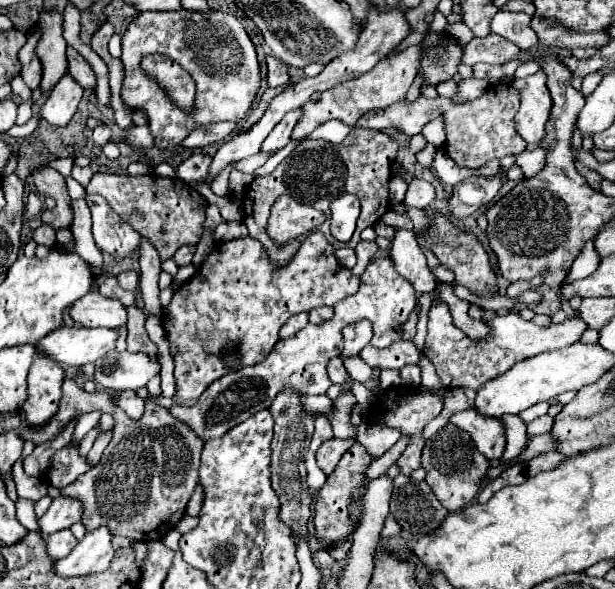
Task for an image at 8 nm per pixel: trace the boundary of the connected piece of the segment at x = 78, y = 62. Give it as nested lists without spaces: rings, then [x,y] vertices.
[[[68,47],[68,69],[70,69],[70,75],[86,89],[96,89],[96,75],[92,71],[92,67],[86,63],[86,59],[74,49],[74,47]]]

